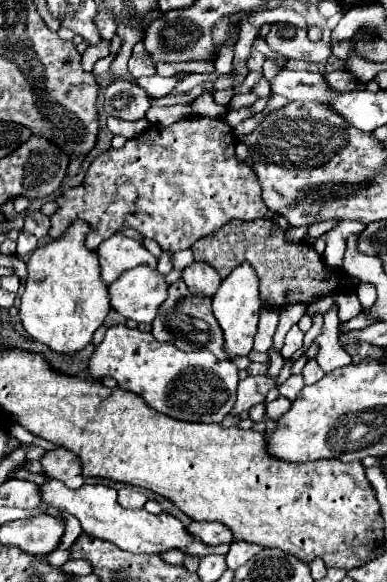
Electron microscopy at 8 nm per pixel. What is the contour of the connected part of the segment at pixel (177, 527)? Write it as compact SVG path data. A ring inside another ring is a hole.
M48 481L42 485L42 503L48 503L58 509L64 507L70 515L74 515L80 521L82 531L86 535L110 541L130 553L156 553L156 555L160 555L168 549L178 549L184 555L194 555L194 557L202 559L212 553L226 555L230 549L230 545L216 545L216 547L204 545L198 537L190 535L186 531L186 527L170 513L152 515L146 509L134 509L134 511L124 509L118 503L116 489L106 487L106 485L82 485L80 489L68 489L62 481Z

